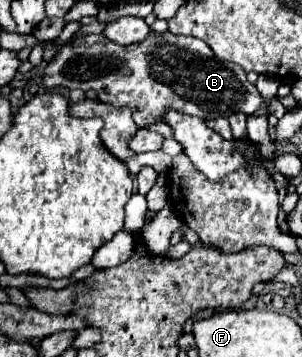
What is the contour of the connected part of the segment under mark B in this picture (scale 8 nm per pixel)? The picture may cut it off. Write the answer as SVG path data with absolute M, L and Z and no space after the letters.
M104 33L78 35L66 41L48 61L46 87L94 89L98 99L122 107L130 105L138 127L150 127L162 121L170 109L196 115L204 121L230 117L232 113L254 113L264 105L264 97L256 85L248 83L242 67L222 61L214 51L196 37L166 33L150 33L142 43L116 45Z

